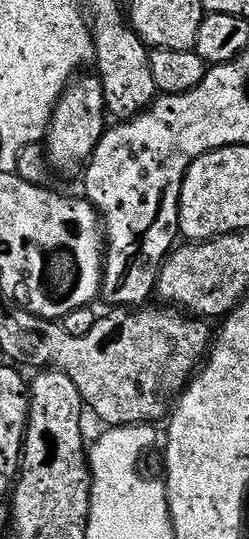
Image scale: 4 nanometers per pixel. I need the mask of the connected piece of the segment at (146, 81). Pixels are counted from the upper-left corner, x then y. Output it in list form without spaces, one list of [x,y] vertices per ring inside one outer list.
[[[101,27],[94,40],[94,63],[100,67],[98,76],[104,81],[107,111],[112,114],[118,111],[139,114],[147,109],[157,95],[148,61],[150,49],[133,29],[131,32],[126,27]]]

